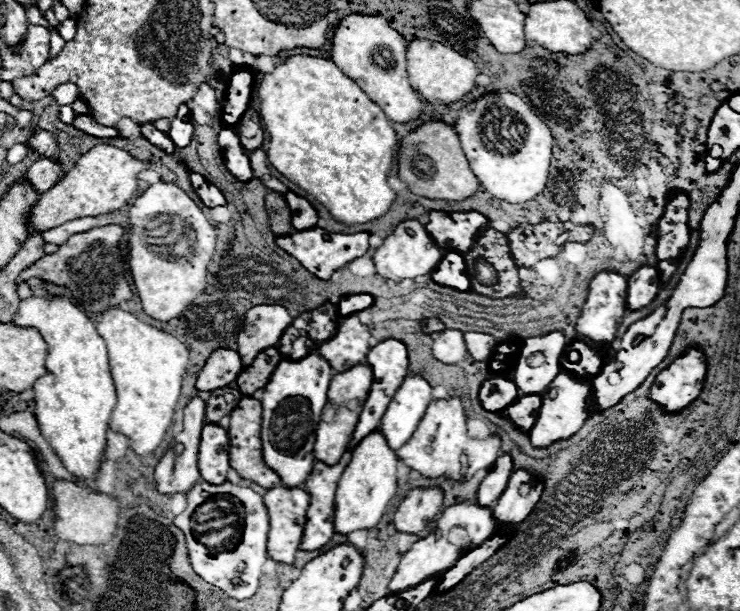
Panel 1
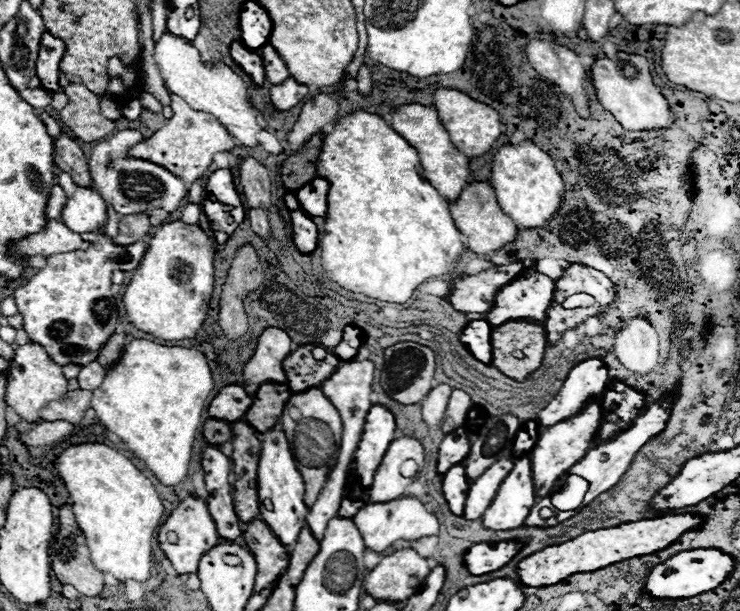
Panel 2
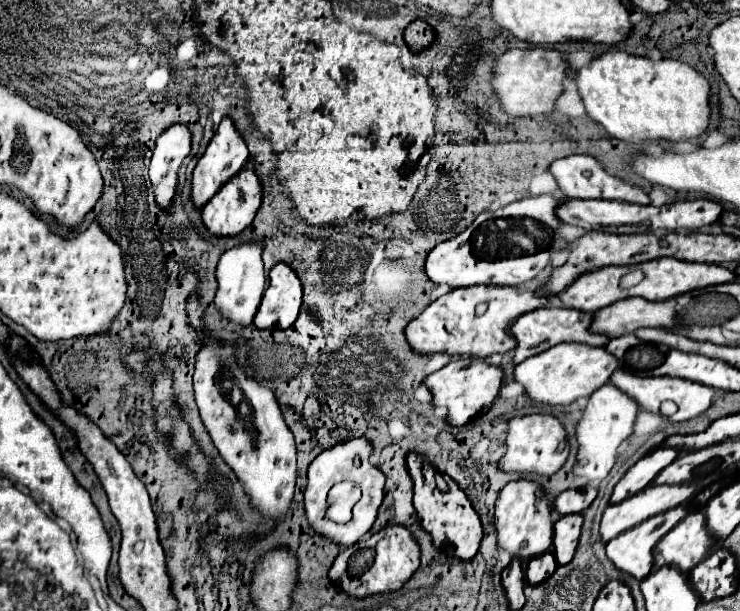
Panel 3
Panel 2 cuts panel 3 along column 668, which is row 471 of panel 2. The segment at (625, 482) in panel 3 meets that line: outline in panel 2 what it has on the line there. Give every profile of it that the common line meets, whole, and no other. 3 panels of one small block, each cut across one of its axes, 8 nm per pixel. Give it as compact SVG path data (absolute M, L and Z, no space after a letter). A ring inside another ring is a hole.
M460 464L450 468L442 478L442 494L448 502L450 512L456 514L456 516L462 516L464 500L466 500L466 494L468 494L468 484L470 482L466 480L464 466L460 466Z

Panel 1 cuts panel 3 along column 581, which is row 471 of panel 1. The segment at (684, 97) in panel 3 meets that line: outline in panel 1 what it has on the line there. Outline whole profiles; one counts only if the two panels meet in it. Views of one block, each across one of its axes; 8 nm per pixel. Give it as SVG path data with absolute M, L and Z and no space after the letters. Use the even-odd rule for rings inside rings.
M48 294L40 298L22 300L12 324L24 326L24 328L26 326L36 328L48 344L48 362L46 362L48 374L44 374L34 382L34 416L38 420L38 428L42 436L56 450L64 468L72 476L92 480L100 466L100 456L106 446L106 430L108 430L110 414L116 406L116 388L110 376L104 338L98 334L94 322L86 316L86 312L74 306L64 294L56 294L56 296Z

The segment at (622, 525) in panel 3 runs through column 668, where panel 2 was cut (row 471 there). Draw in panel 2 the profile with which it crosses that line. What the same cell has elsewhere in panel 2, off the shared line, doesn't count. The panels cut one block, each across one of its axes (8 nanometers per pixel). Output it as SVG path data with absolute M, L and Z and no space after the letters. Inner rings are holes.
M512 458L498 460L482 476L470 482L466 504L464 504L464 514L462 514L466 520L478 520L486 512L488 504L494 500L500 484L504 482L504 476L508 476L512 466L514 466Z

